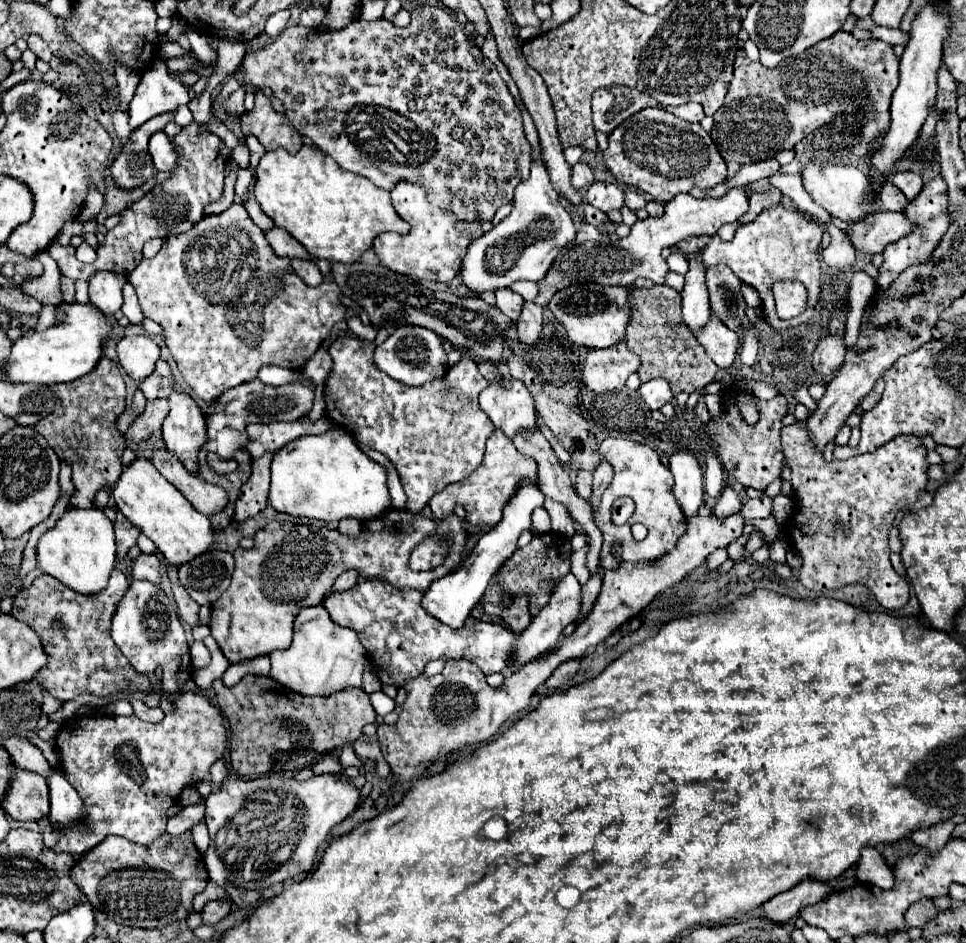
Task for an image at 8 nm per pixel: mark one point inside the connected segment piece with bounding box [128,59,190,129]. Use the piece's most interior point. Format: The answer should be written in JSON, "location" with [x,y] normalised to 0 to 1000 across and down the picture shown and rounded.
{"location":[164,98]}

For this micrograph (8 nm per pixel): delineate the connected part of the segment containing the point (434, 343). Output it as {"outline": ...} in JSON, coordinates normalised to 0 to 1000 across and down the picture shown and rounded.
{"outline":[[[418,345],[418,347],[412,347],[395,366],[387,370],[387,387],[395,396],[404,398],[406,402],[412,402],[414,406],[431,410],[460,398],[460,393],[464,391],[464,379],[458,368],[458,359],[451,353],[439,347]]]}

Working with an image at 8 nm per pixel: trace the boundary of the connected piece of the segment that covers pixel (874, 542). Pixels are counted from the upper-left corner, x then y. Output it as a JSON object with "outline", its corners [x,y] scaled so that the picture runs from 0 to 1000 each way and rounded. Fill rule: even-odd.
{"outline":[[[824,446],[822,451],[810,453],[810,478],[814,489],[820,495],[820,516],[822,516],[822,542],[810,557],[810,565],[822,584],[830,591],[830,601],[826,606],[826,614],[834,625],[841,627],[857,627],[870,625],[880,618],[894,618],[903,625],[905,633],[919,648],[928,648],[940,639],[940,618],[934,610],[930,610],[921,597],[919,582],[919,563],[923,561],[925,548],[932,540],[944,536],[954,519],[959,519],[959,476],[954,476],[954,466],[936,461],[928,463],[905,480],[884,483],[876,489],[861,487],[859,491],[845,476],[845,470],[839,463],[834,446]]]}

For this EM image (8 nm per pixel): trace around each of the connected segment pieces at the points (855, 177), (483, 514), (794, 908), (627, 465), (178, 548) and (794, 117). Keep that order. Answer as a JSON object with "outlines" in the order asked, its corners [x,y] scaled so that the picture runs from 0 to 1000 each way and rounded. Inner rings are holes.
{"outlines":[[[[836,173],[832,183],[832,198],[841,207],[841,211],[853,220],[861,230],[870,230],[872,234],[878,236],[888,236],[896,232],[901,226],[907,226],[907,207],[903,207],[903,217],[896,213],[896,205],[903,200],[901,188],[892,183],[888,177],[882,175],[855,175],[851,177],[849,173]]],[[[511,457],[503,470],[499,493],[478,512],[468,512],[460,521],[451,523],[443,536],[451,550],[455,546],[468,544],[470,536],[478,536],[489,557],[513,557],[520,550],[524,533],[530,529],[530,525],[534,525],[542,508],[549,508],[557,514],[557,491],[551,485],[542,485],[540,480],[536,480],[530,466],[520,461],[520,457]]],[[[828,936],[828,941],[820,945],[812,945],[801,953],[795,953],[789,964],[791,975],[799,975],[801,979],[812,979],[822,972],[828,964],[847,958],[853,949],[859,947],[859,938],[855,936]]],[[[625,466],[621,470],[621,480],[634,491],[636,495],[636,508],[634,514],[623,523],[621,527],[621,538],[615,542],[615,555],[625,567],[623,576],[623,591],[621,597],[625,603],[638,603],[642,595],[650,597],[660,597],[660,595],[681,595],[685,593],[692,584],[696,584],[702,576],[702,572],[710,565],[710,550],[708,544],[704,542],[698,525],[696,525],[696,514],[698,506],[692,495],[687,495],[681,487],[681,480],[673,476],[671,472],[652,468],[652,466]],[[650,525],[658,531],[658,542],[646,557],[636,557],[631,550],[631,540],[638,527]],[[654,555],[665,555],[671,559],[671,569],[667,574],[658,574],[652,567],[652,557]],[[634,574],[644,574],[644,593],[638,593],[634,589]]],[[[141,485],[137,491],[128,493],[126,504],[116,514],[116,523],[122,542],[159,574],[174,597],[184,601],[186,597],[195,597],[203,589],[222,580],[222,563],[215,548],[205,544],[197,531],[178,512],[174,512],[168,502],[161,499],[155,487]]],[[[876,33],[863,35],[859,41],[845,46],[832,54],[832,58],[812,63],[801,73],[791,71],[787,65],[772,60],[770,52],[764,52],[760,65],[760,82],[754,92],[749,111],[739,120],[739,135],[735,139],[737,150],[741,152],[745,164],[752,173],[781,173],[799,169],[805,160],[822,158],[836,141],[857,133],[870,122],[884,122],[890,126],[890,150],[905,152],[921,135],[921,103],[930,92],[930,60],[923,54],[921,46],[909,41],[886,41]]]]}

